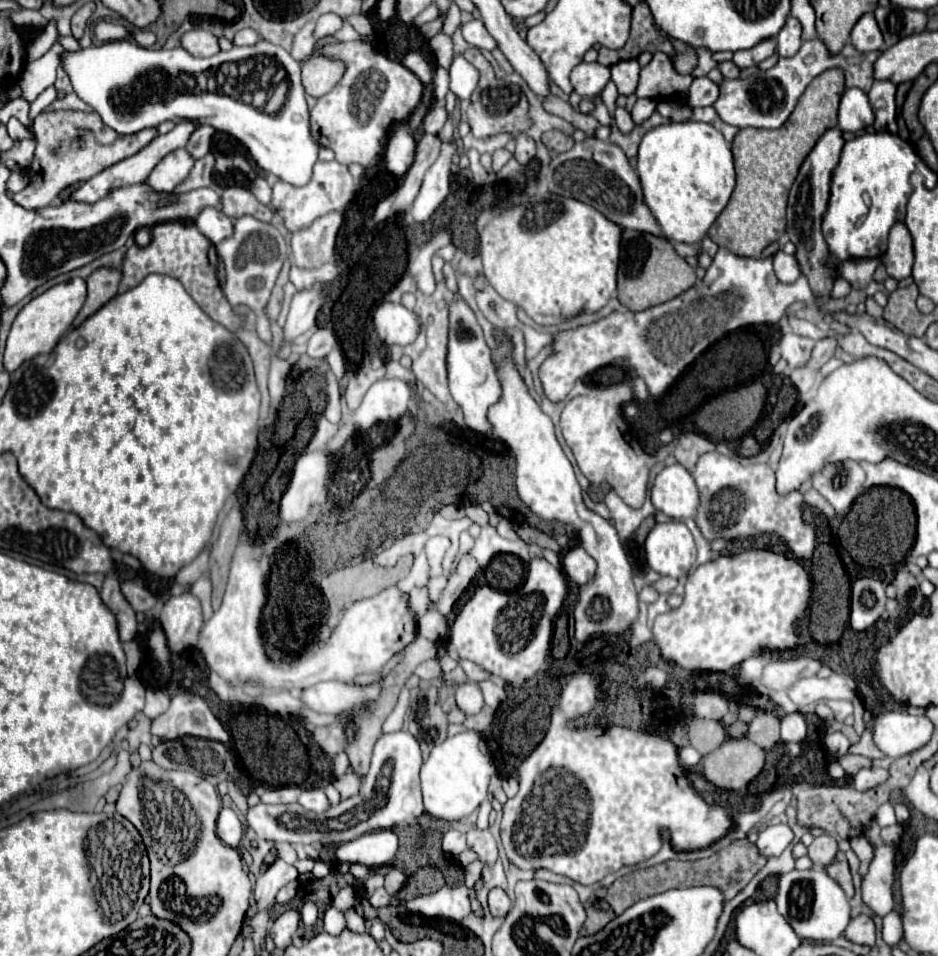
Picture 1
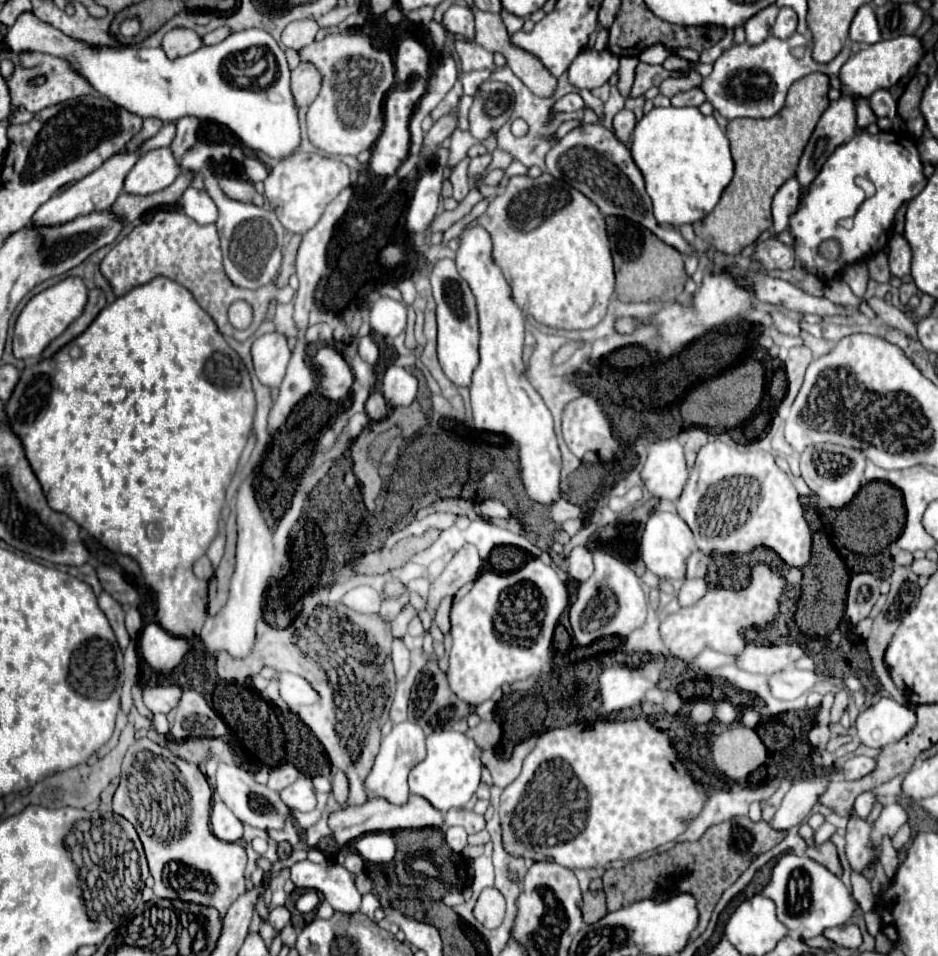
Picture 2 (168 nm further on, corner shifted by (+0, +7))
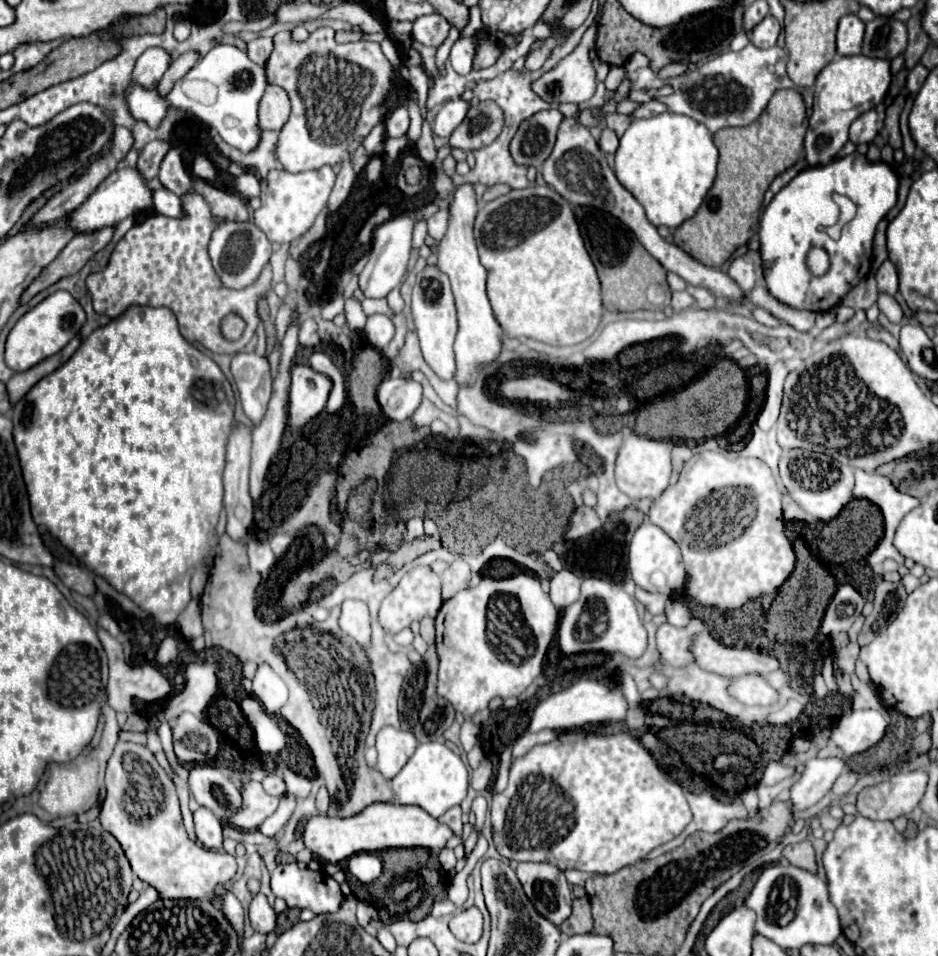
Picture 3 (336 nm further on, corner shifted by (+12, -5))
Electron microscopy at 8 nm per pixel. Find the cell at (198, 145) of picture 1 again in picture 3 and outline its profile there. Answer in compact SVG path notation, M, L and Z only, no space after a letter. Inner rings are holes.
M152 141L148 143L142 151L140 151L140 157L138 157L138 163L136 163L136 169L138 173L142 175L142 179L150 181L158 175L158 167L168 151L168 143L160 143L160 141Z

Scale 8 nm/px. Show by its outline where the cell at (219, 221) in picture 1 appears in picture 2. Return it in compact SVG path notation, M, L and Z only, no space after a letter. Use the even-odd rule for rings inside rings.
M190 187L180 201L182 211L192 217L196 223L200 225L212 225L218 219L218 207L212 201L212 197L206 191L198 191L194 187Z

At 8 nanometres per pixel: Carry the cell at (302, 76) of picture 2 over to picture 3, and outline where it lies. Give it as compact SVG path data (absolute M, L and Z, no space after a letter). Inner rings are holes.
M268 85L260 103L258 103L258 129L260 131L278 131L290 115L290 99L284 89Z

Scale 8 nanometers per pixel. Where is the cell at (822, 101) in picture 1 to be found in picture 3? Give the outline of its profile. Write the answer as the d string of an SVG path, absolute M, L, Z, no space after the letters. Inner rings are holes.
M778 89L760 119L748 127L726 127L714 133L720 151L718 175L692 219L674 229L674 245L706 267L722 263L758 231L764 193L776 175L784 173L804 155L804 133L808 129L806 107L798 91Z

